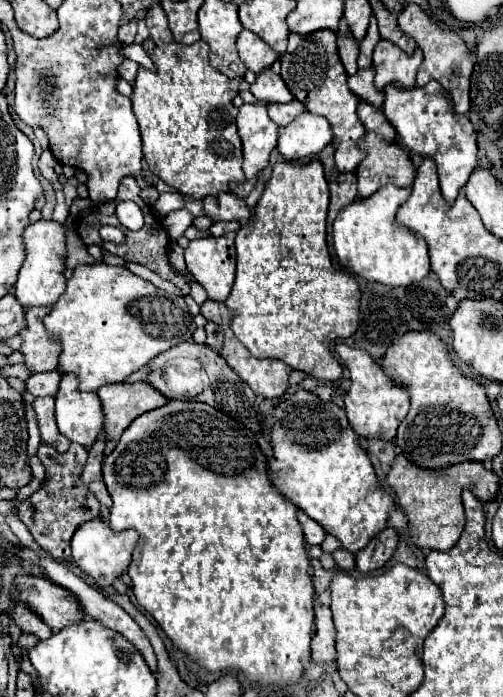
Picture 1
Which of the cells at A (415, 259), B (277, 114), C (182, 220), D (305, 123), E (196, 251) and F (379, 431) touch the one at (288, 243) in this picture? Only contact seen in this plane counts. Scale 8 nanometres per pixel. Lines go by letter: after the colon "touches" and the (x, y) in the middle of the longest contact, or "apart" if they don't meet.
A: touches (349, 272)
B: apart
C: apart
D: touches (299, 161)
E: touches (234, 267)
F: touches (337, 356)

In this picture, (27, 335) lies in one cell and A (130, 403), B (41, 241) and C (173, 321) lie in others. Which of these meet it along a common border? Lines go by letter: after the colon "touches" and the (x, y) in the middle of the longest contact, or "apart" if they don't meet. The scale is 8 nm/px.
A: apart
B: touches (38, 306)
C: touches (51, 336)

